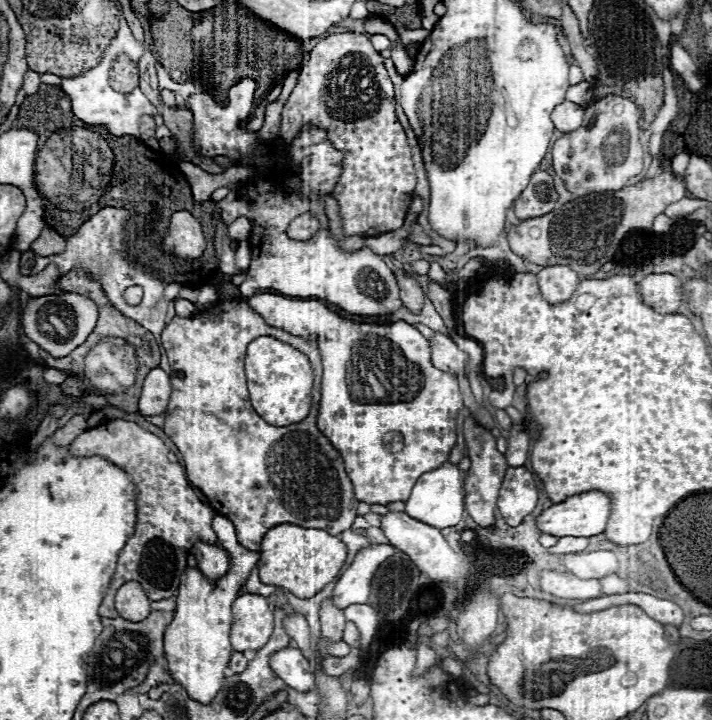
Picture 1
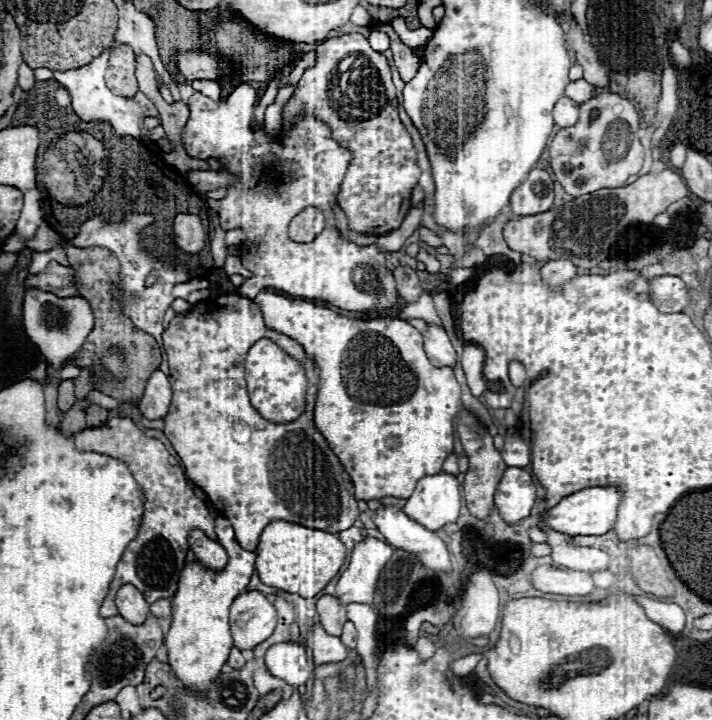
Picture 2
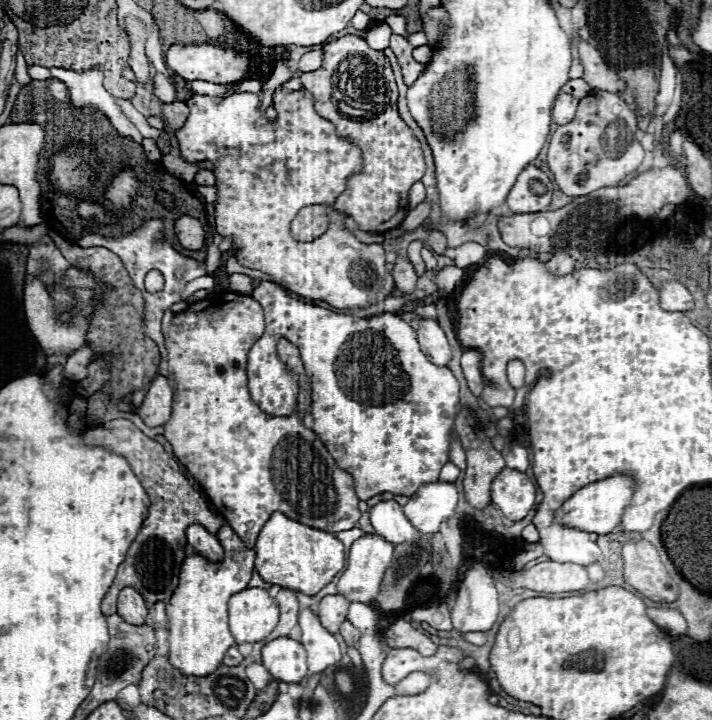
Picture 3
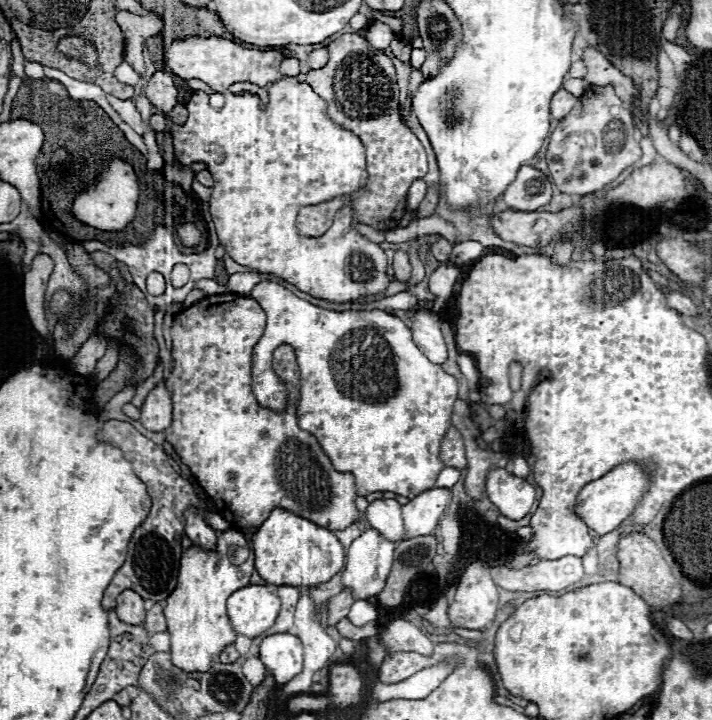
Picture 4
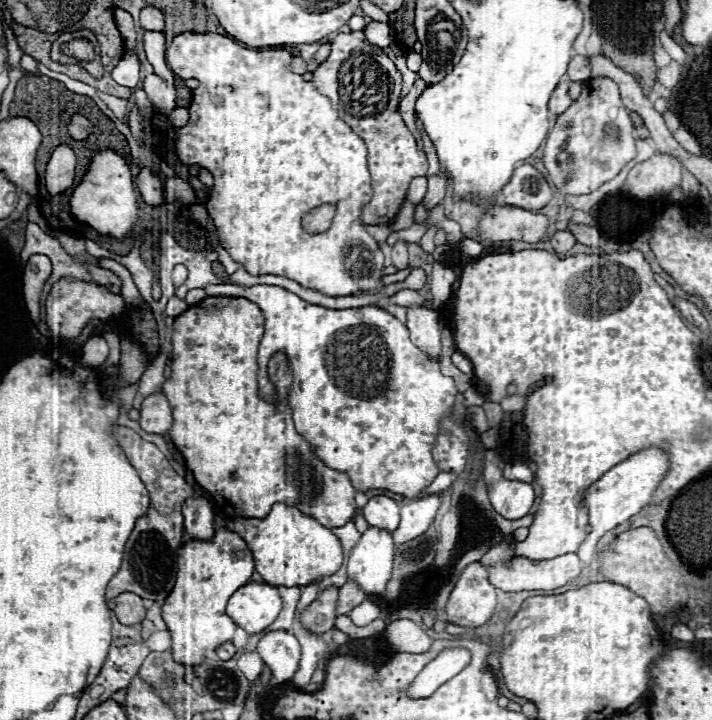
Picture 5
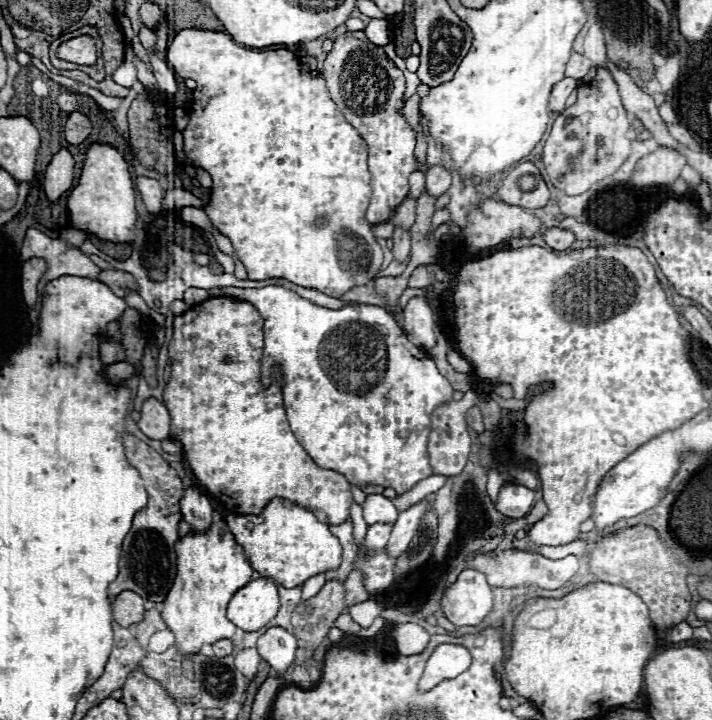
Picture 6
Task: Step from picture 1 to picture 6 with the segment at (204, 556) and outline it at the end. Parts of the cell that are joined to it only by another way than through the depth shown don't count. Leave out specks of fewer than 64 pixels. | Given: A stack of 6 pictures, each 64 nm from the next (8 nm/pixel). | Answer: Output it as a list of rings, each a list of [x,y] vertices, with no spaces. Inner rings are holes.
[[[196,486],[188,488],[180,500],[180,508],[182,508],[182,518],[192,528],[192,532],[206,532],[210,528],[214,508],[208,496],[200,492],[200,488]]]

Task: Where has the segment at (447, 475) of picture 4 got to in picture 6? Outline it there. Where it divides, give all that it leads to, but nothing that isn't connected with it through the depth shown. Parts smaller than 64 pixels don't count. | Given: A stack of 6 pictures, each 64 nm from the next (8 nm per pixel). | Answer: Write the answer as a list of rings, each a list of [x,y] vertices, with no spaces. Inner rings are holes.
[[[434,474],[434,476],[426,478],[426,480],[422,480],[420,484],[416,484],[410,492],[400,494],[400,496],[398,496],[398,498],[394,498],[392,502],[396,504],[396,508],[398,508],[398,510],[406,510],[406,508],[410,508],[410,506],[414,506],[414,504],[418,504],[418,502],[422,502],[422,500],[430,498],[432,494],[436,494],[436,492],[446,484],[446,480],[448,480],[446,476]]]

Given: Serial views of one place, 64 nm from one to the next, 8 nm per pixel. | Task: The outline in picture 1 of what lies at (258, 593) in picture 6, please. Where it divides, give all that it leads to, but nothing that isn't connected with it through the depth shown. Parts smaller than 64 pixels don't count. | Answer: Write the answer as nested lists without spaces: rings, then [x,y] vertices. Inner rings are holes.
[[[242,594],[232,604],[234,622],[230,642],[236,652],[258,650],[272,636],[274,616],[268,600],[258,594]]]

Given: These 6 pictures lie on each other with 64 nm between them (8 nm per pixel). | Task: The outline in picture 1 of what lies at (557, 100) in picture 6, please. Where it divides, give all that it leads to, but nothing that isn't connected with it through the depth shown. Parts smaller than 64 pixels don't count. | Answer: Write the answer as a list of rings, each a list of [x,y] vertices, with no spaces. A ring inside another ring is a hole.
[[[566,100],[554,108],[552,122],[560,132],[574,132],[574,128],[582,126],[582,112],[584,112],[582,106]]]

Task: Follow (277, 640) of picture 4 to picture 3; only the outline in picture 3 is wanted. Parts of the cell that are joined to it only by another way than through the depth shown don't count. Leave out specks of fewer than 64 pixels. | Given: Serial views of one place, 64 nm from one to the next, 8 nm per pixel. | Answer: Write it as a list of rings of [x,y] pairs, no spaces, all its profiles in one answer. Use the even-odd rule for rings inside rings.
[[[276,638],[262,648],[262,662],[270,674],[286,684],[300,684],[306,674],[306,650],[292,638]]]

